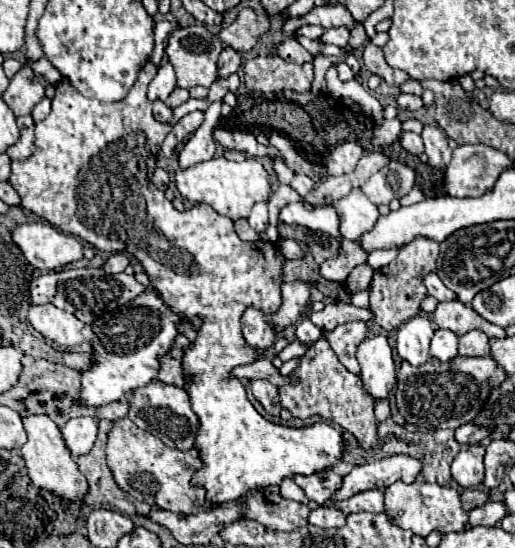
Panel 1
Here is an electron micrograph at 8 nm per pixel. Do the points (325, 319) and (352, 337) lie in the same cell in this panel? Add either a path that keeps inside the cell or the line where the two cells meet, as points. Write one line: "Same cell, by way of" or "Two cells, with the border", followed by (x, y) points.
Two cells, with the border (327, 334), (330, 331), (333, 331), (338, 325), (341, 325), (342, 323), (349, 323), (350, 321), (365, 322)

